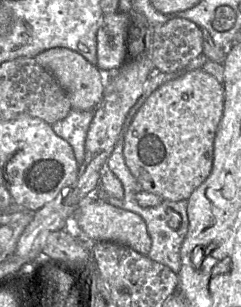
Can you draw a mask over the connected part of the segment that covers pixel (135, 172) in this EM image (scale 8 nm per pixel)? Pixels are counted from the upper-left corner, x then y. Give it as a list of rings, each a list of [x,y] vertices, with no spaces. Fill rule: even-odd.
[[[203,69],[188,71],[153,91],[135,114],[124,139],[125,164],[140,188],[161,196],[163,200],[188,200],[211,173],[214,140],[223,110],[224,87]]]

